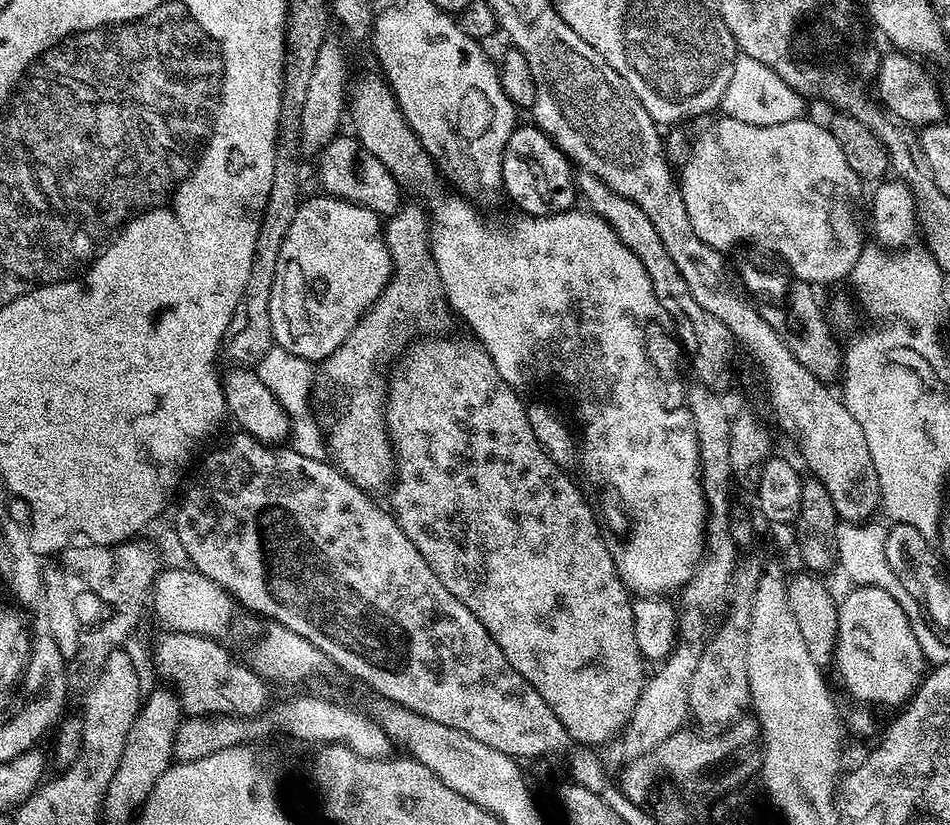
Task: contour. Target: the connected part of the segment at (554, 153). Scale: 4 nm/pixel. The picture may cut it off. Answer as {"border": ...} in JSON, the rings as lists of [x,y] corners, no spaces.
{"border":[[[521,123],[516,127],[506,142],[506,150],[502,154],[503,191],[506,196],[508,192],[509,198],[521,208],[519,211],[526,216],[553,216],[559,212],[573,211],[575,204],[572,203],[578,200],[578,189],[572,161],[544,131],[536,127],[535,123],[527,123]]]}

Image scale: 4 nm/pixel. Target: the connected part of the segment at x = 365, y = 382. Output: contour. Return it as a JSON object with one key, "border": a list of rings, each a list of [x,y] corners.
{"border":[[[405,203],[395,214],[387,217],[384,224],[384,235],[382,239],[386,242],[386,246],[390,250],[390,258],[392,259],[392,276],[388,279],[388,285],[382,290],[382,294],[378,299],[374,301],[371,308],[365,312],[364,317],[358,321],[354,326],[354,330],[350,330],[350,334],[346,338],[346,342],[342,342],[342,346],[338,346],[338,350],[334,350],[334,354],[327,356],[322,362],[322,368],[324,368],[324,380],[333,388],[334,391],[340,392],[340,396],[344,399],[344,412],[340,412],[332,420],[332,425],[327,425],[326,428],[326,443],[328,446],[328,455],[331,463],[335,464],[340,469],[340,473],[345,476],[350,482],[354,482],[354,486],[358,486],[362,491],[369,494],[377,494],[391,485],[396,475],[396,453],[392,450],[392,443],[388,437],[388,427],[386,426],[386,418],[384,417],[384,403],[388,397],[388,378],[386,373],[389,371],[390,363],[395,361],[397,357],[401,355],[407,349],[408,345],[413,343],[417,338],[427,338],[435,336],[437,334],[444,334],[449,331],[448,328],[454,321],[454,313],[451,308],[448,307],[448,299],[444,296],[444,287],[442,286],[442,278],[438,276],[438,266],[434,264],[434,258],[432,257],[432,238],[428,235],[428,225],[430,223],[428,219],[427,211],[419,203],[408,204]]]}

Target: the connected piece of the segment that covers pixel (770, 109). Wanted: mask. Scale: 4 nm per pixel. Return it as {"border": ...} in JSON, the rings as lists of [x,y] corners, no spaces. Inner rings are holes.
{"border":[[[737,55],[734,62],[734,74],[726,85],[726,94],[722,94],[719,111],[729,120],[746,122],[750,126],[782,126],[786,122],[805,119],[805,97],[799,96],[770,66],[762,66],[758,58]]]}

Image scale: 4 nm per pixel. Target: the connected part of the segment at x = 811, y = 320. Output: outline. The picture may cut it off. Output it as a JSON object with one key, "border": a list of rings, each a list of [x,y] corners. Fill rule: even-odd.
{"border":[[[793,279],[787,287],[786,302],[789,302],[790,308],[795,318],[776,318],[775,326],[778,330],[779,336],[784,340],[784,344],[790,349],[791,353],[798,358],[798,362],[801,362],[802,366],[806,367],[815,377],[824,383],[831,383],[832,380],[836,381],[841,377],[845,364],[845,349],[839,346],[831,323],[828,321],[828,316],[824,307],[822,308],[822,302],[818,298],[816,292],[817,287],[812,285],[807,280]]]}

